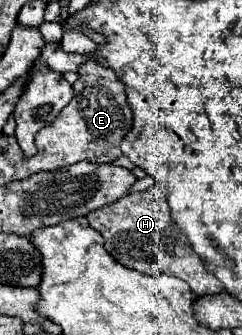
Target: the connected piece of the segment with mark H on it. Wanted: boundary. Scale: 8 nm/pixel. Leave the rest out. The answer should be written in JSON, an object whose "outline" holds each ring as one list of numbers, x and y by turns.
{"outline":[[145,189,129,193,121,201,105,205,103,209,87,213,85,217,93,229,99,229,105,239,105,249,121,265,147,275,175,275,183,279,195,295,213,295,223,291,223,285,205,269,201,257,191,249,185,235,171,221,169,205,159,191]]}

